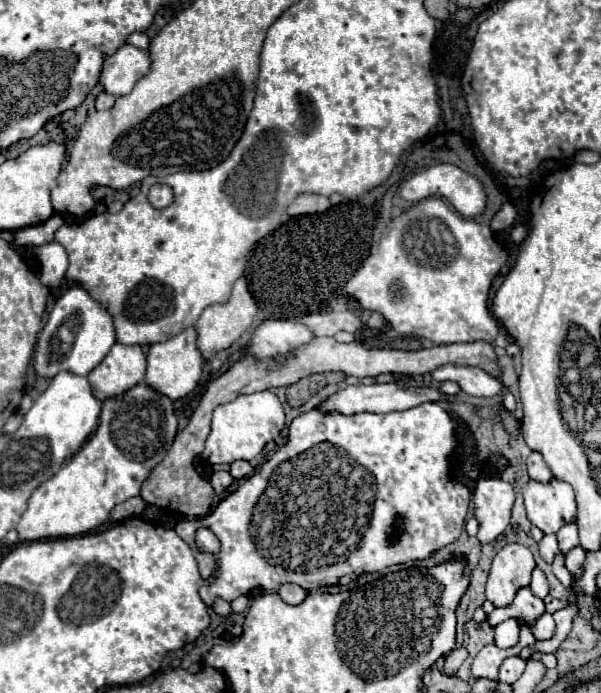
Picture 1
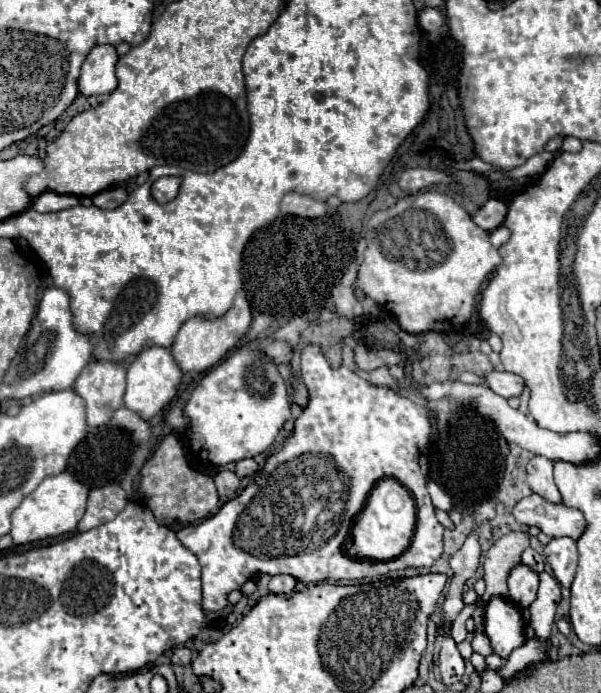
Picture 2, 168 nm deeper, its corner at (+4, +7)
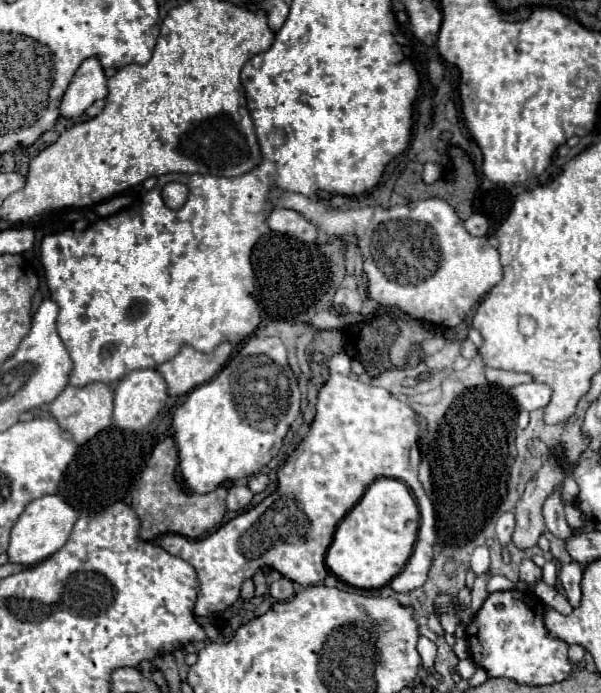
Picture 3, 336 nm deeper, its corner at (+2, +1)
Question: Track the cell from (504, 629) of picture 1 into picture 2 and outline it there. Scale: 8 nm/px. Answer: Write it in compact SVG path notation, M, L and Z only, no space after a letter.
M491 598L485 608L485 634L495 648L495 654L507 658L515 648L525 644L525 626L517 606L507 598Z

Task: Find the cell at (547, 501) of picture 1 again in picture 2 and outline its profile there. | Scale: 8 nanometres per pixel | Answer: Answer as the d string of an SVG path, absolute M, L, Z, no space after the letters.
M535 492L515 504L513 516L521 524L537 524L537 528L549 538L569 536L577 540L585 528L585 518L581 510L565 506L563 502L547 502Z

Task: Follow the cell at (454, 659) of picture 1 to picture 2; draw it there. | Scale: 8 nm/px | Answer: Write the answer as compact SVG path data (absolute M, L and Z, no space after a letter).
M477 598L477 604L475 606L465 606L459 614L457 614L457 618L453 620L453 624L451 624L451 630L449 630L449 634L451 634L451 638L459 644L459 642L463 642L465 640L465 636L467 636L467 628L465 628L465 620L473 614L473 610L481 604L483 600L481 598Z

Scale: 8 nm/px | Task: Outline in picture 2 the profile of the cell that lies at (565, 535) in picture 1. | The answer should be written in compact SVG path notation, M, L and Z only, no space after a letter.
M551 538L545 546L545 558L561 586L569 588L577 570L577 546L573 538Z

